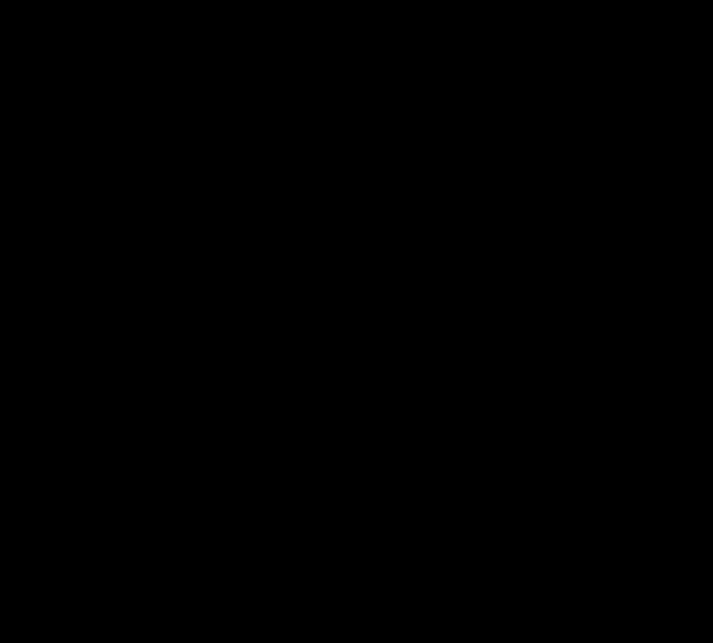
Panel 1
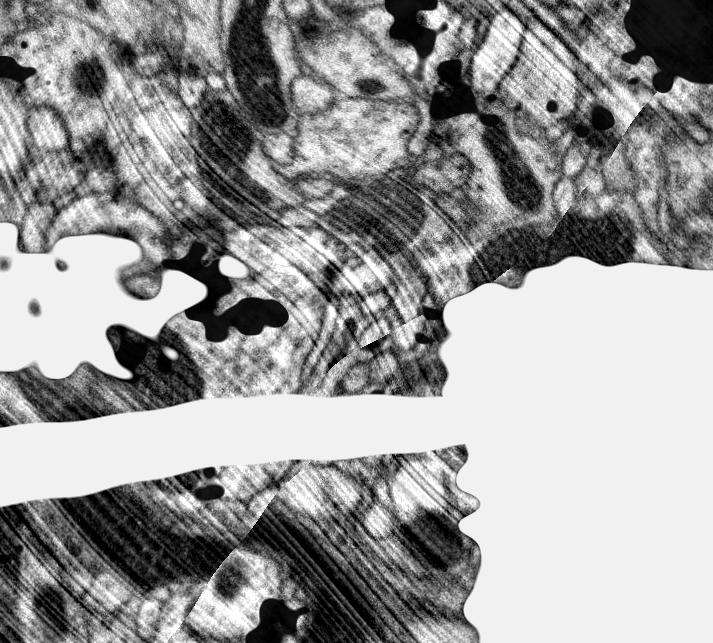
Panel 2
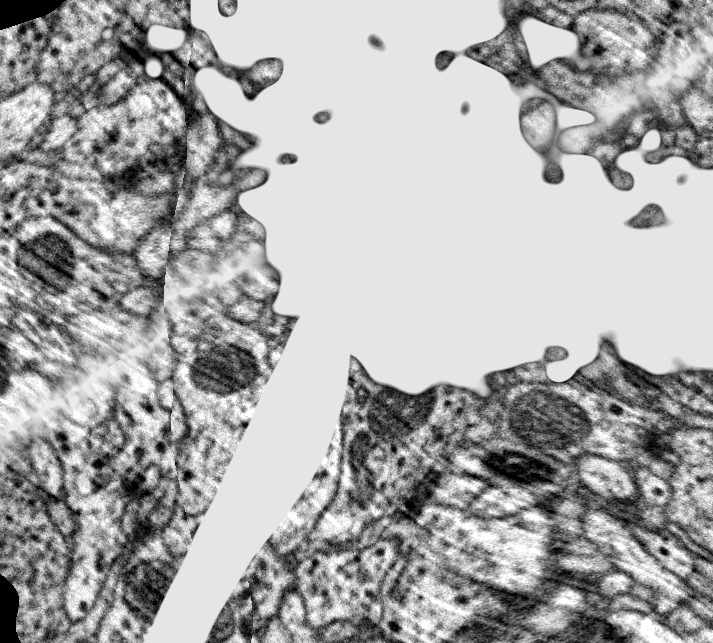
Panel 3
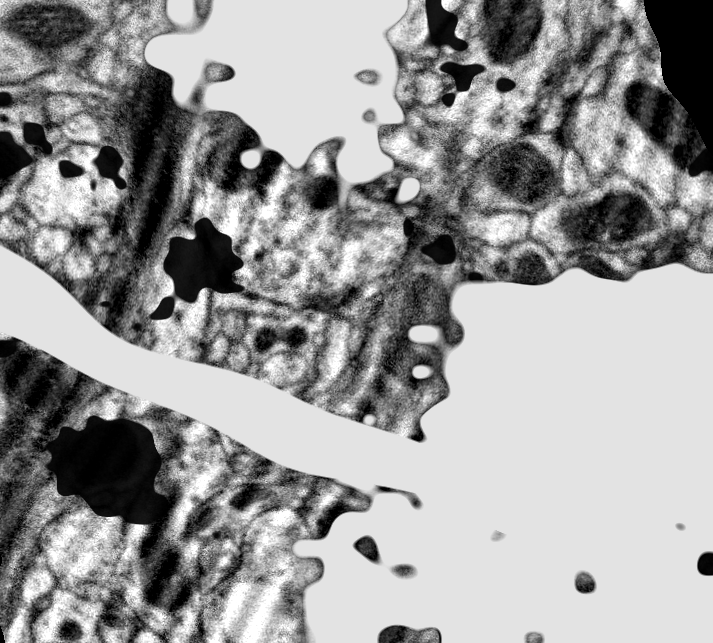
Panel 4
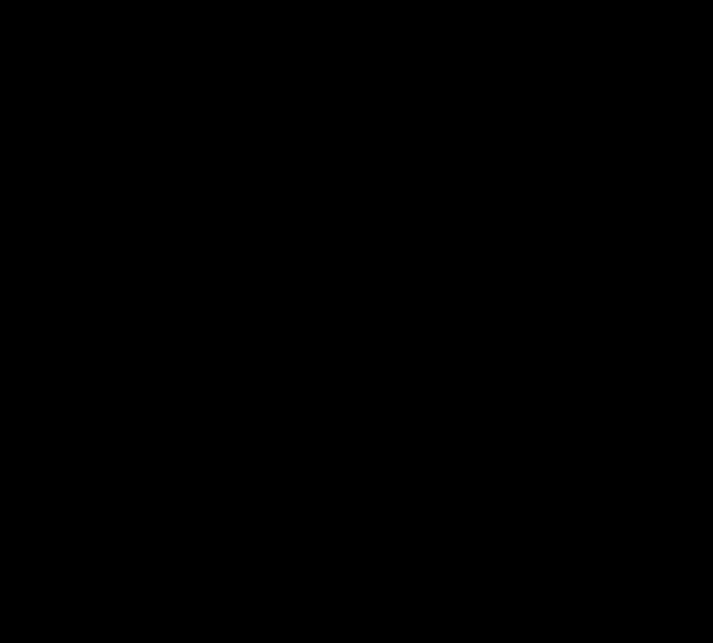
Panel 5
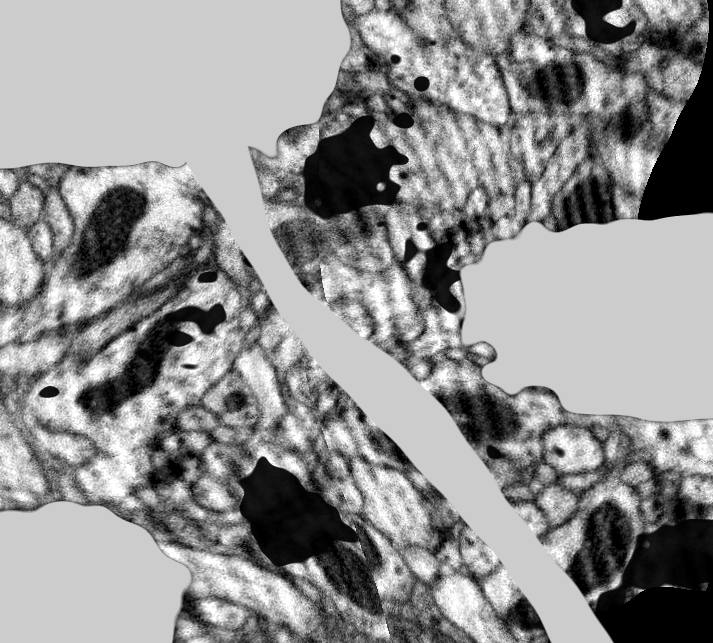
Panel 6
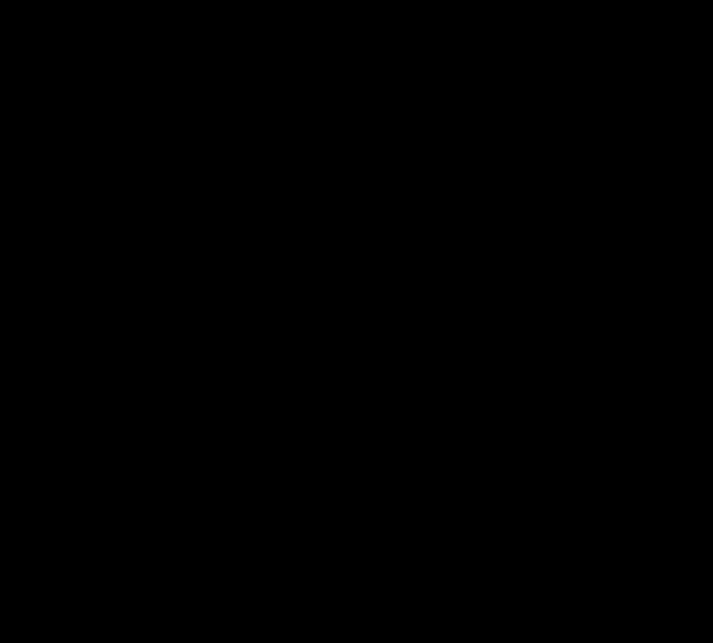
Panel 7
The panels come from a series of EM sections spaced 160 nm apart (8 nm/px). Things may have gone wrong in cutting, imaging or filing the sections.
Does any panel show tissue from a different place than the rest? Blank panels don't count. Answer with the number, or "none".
3

